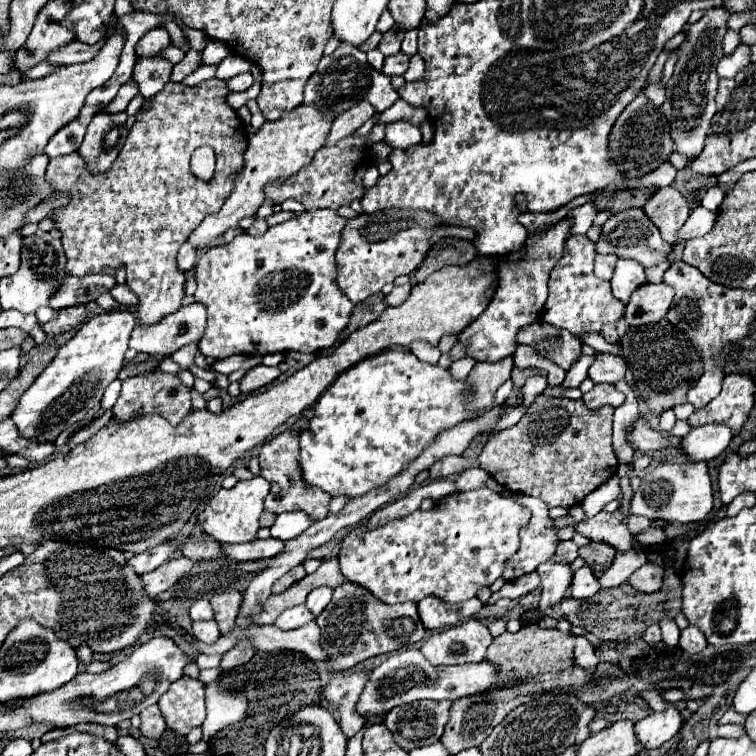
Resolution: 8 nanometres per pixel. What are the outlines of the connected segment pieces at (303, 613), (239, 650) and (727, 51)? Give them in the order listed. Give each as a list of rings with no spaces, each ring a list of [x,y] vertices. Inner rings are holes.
[[[296,605],[292,609],[286,609],[278,619],[276,625],[280,629],[298,629],[302,625],[306,625],[308,621],[312,621],[312,613],[306,609],[306,605]]]
[[[240,643],[240,645],[236,645],[232,651],[228,651],[228,653],[222,655],[220,667],[226,669],[226,671],[228,671],[228,669],[236,669],[236,667],[248,663],[248,661],[252,659],[252,655],[254,655],[252,647],[250,647],[248,643]]]
[[[728,31],[728,33],[724,35],[724,55],[732,55],[738,45],[740,45],[740,35],[738,35],[738,31]]]

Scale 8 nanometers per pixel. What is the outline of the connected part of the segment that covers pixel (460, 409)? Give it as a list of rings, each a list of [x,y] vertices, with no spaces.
[[[384,351],[384,353],[380,353],[380,355],[368,357],[366,361],[360,361],[360,363],[354,365],[352,369],[344,371],[344,373],[334,381],[334,385],[320,397],[320,401],[318,401],[316,407],[314,407],[314,417],[312,417],[310,423],[308,423],[308,429],[300,435],[300,457],[298,457],[298,461],[300,461],[300,465],[302,465],[302,479],[304,479],[304,483],[310,485],[310,487],[318,487],[318,489],[326,491],[330,497],[340,497],[340,495],[344,495],[344,497],[348,497],[348,499],[356,499],[356,497],[368,493],[370,489],[376,489],[376,487],[384,485],[386,481],[390,481],[392,477],[396,477],[400,471],[404,471],[404,467],[408,467],[408,465],[436,439],[436,435],[442,433],[444,429],[456,427],[458,423],[468,421],[468,419],[476,419],[476,417],[484,415],[486,411],[504,405],[504,401],[506,401],[508,395],[512,393],[512,381],[506,381],[506,383],[496,391],[496,397],[494,397],[492,407],[488,407],[488,409],[484,409],[484,411],[480,411],[480,413],[468,413],[468,409],[466,409],[466,405],[468,405],[468,401],[470,401],[470,391],[472,391],[472,387],[470,387],[470,383],[468,383],[466,379],[458,381],[458,379],[452,377],[450,369],[444,369],[444,367],[440,367],[440,365],[424,363],[424,361],[416,359],[410,351]]]

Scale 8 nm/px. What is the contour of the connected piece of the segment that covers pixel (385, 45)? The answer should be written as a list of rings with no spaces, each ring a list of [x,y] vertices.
[[[394,25],[390,31],[384,33],[378,49],[380,49],[384,55],[394,55],[394,53],[398,53],[398,51],[400,51],[400,43],[402,43],[402,39],[404,39],[404,33],[406,33],[406,29],[404,29],[402,25]]]

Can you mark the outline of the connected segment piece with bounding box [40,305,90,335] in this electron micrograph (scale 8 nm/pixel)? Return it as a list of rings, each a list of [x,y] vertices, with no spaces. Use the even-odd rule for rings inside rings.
[[[84,305],[82,307],[66,307],[66,309],[60,309],[52,321],[48,321],[44,325],[40,323],[40,329],[46,335],[62,335],[62,333],[68,333],[74,327],[86,323],[88,317],[90,317],[90,311]]]

